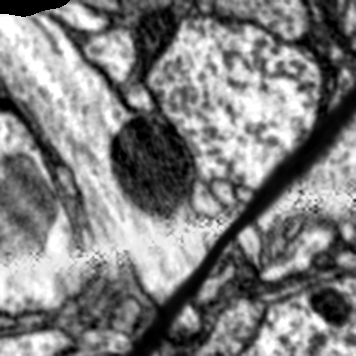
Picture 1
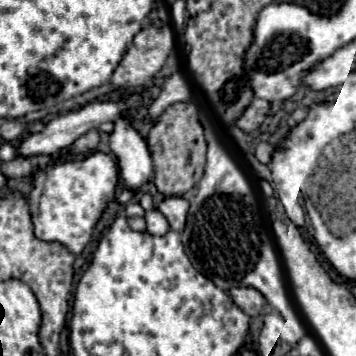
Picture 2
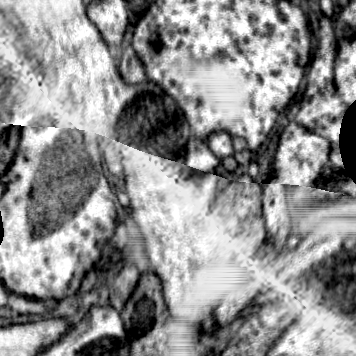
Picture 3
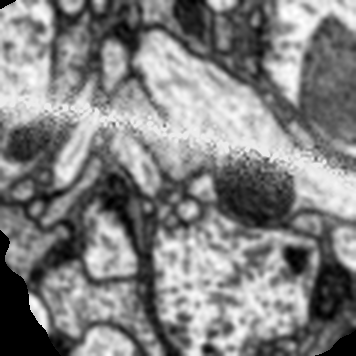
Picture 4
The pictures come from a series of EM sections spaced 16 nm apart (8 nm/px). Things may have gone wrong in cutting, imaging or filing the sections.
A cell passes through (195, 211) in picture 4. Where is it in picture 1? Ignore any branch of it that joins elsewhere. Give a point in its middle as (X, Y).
(223, 191)

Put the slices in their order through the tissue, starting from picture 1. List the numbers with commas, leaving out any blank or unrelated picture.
1, 2, 3, 4

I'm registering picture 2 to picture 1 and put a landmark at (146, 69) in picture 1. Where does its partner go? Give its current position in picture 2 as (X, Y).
(249, 331)

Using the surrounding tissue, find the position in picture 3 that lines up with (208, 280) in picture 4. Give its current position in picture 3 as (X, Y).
(240, 71)

